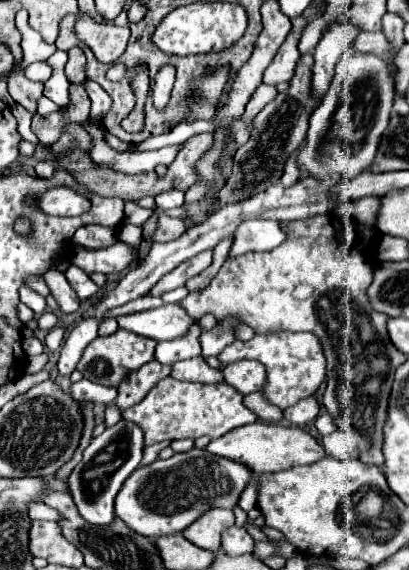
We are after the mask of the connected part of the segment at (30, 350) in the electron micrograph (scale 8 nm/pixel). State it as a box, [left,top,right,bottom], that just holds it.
[22,338,44,356]

